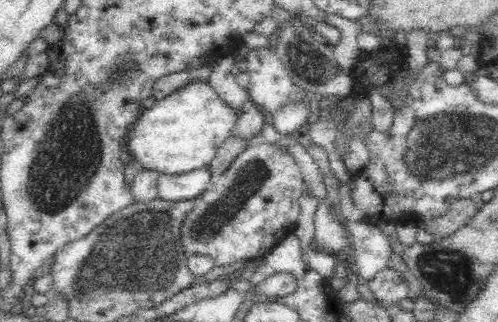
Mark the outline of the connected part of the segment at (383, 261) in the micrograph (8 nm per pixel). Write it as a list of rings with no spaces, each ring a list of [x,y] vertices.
[[[347,220],[345,228],[353,237],[351,262],[360,280],[369,281],[388,268],[393,254],[391,239],[377,225]]]

